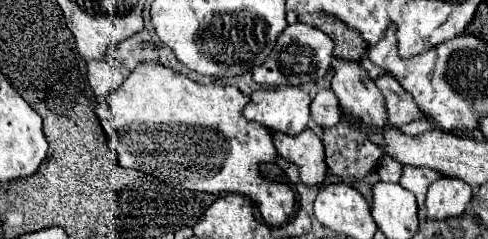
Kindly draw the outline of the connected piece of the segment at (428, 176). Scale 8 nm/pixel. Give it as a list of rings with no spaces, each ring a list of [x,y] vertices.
[[[404,166],[402,168],[402,176],[400,176],[400,184],[410,190],[416,198],[418,198],[418,208],[424,214],[424,200],[426,200],[426,190],[428,184],[432,184],[434,180],[438,180],[442,174],[432,170],[432,168],[416,168],[416,166]]]

